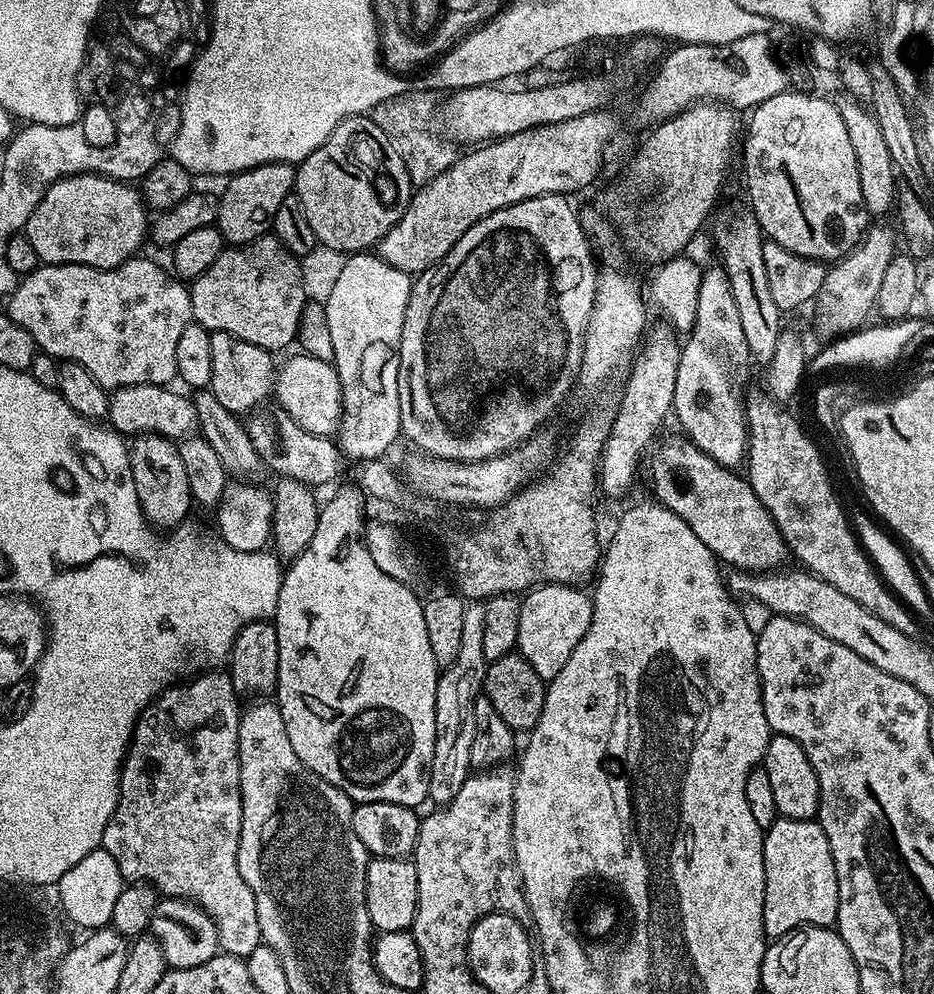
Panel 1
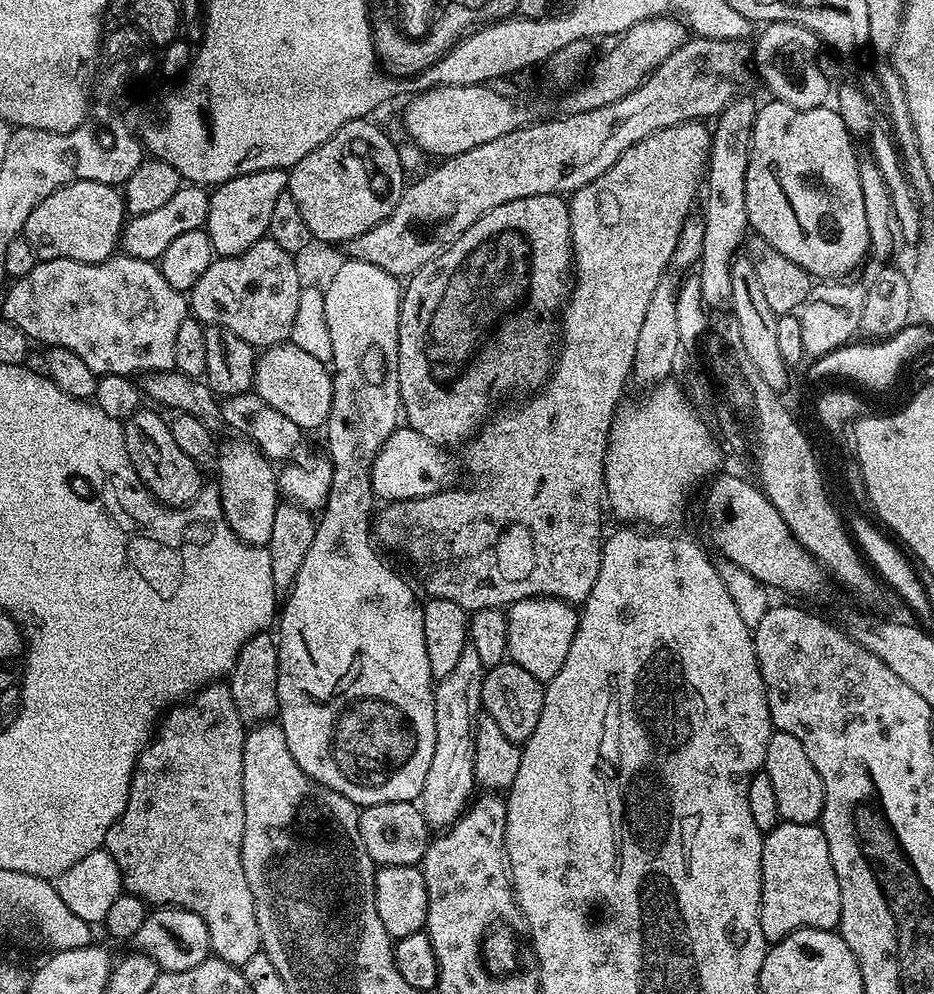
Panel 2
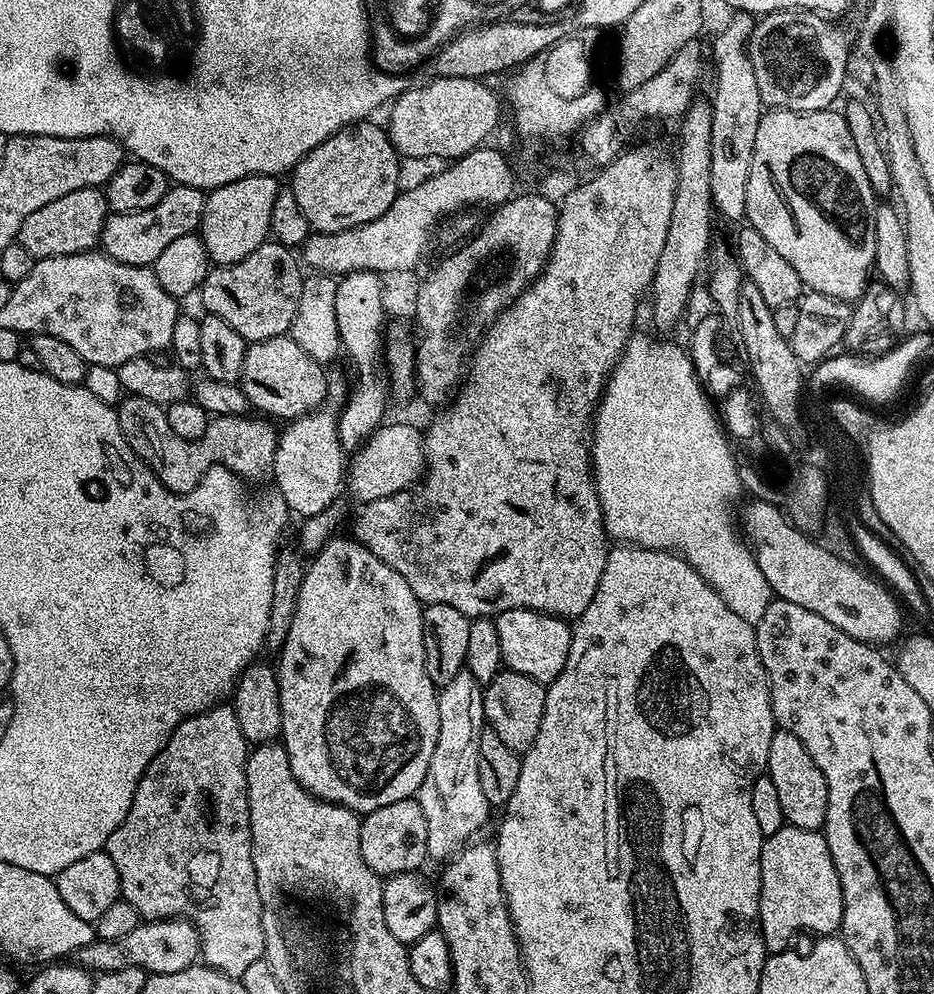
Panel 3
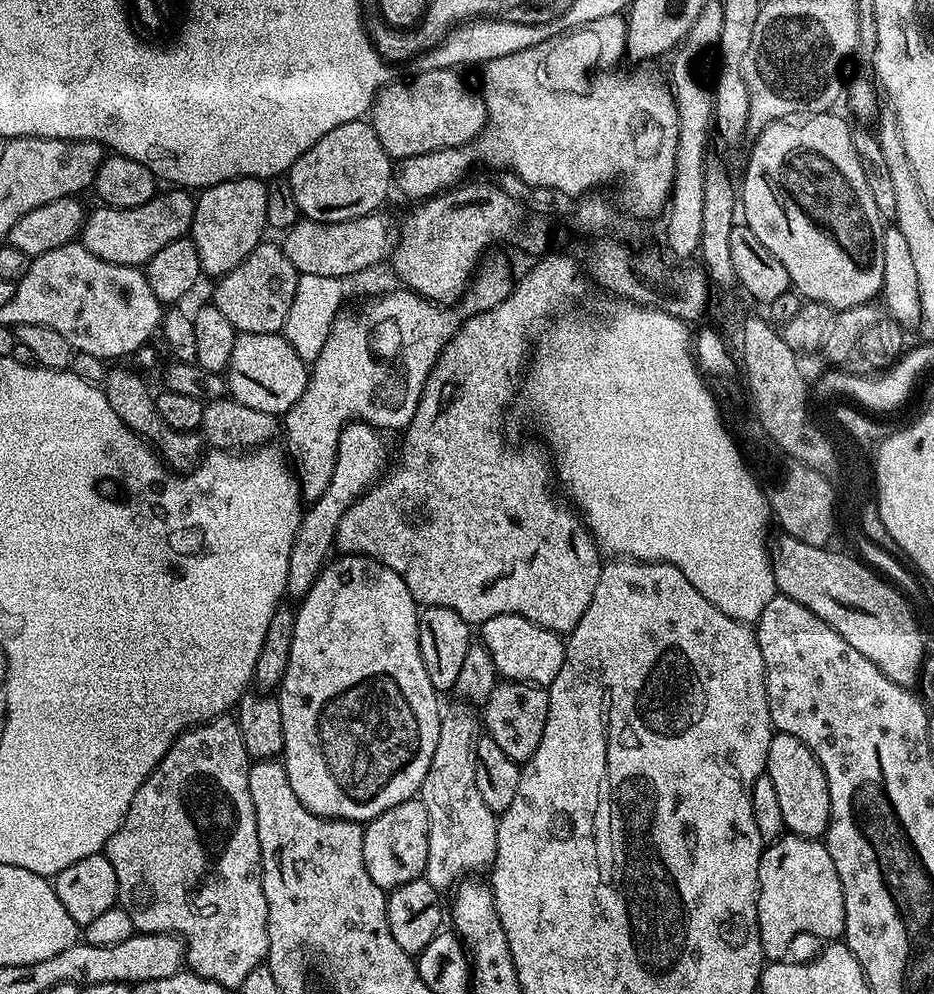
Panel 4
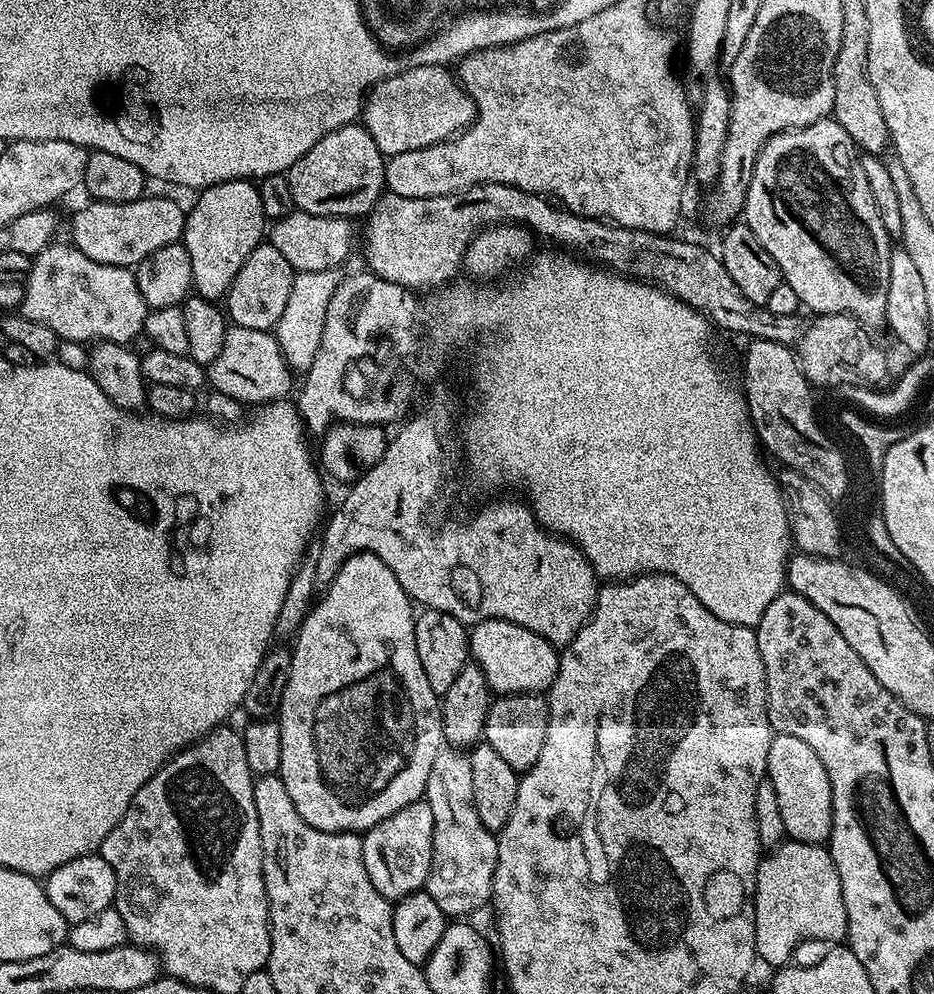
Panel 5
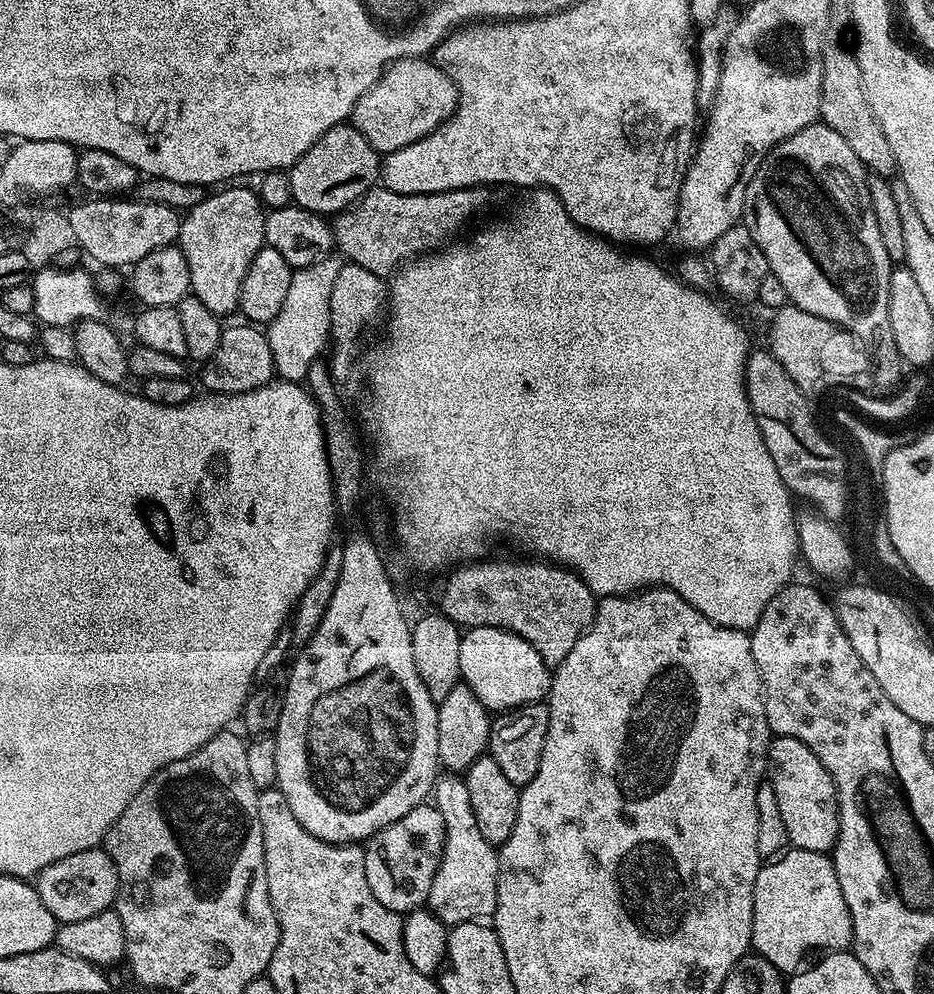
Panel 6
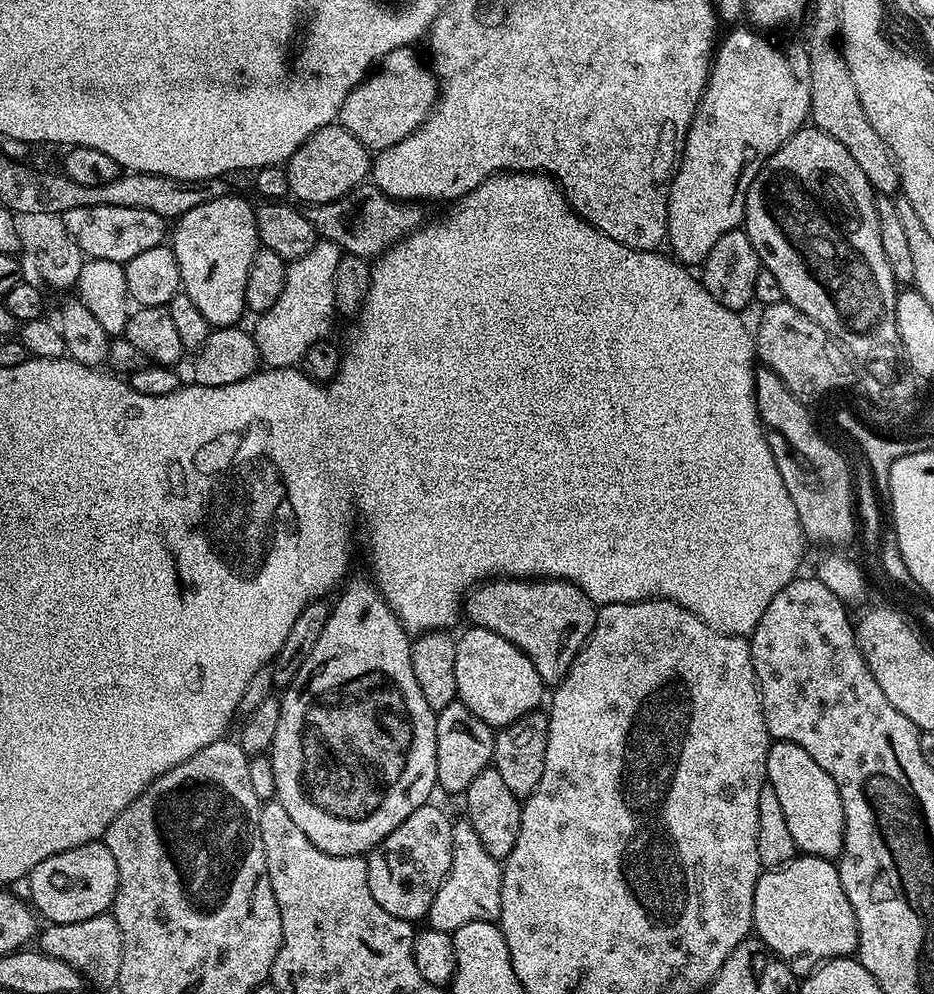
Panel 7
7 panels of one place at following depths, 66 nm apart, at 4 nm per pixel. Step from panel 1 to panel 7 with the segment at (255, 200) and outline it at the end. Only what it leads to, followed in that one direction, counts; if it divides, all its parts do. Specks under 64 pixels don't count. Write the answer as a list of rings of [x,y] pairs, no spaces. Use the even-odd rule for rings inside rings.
[[[225,194],[214,198],[210,202],[202,202],[202,206],[194,206],[194,210],[187,212],[185,216],[179,217],[175,221],[174,227],[170,232],[170,247],[174,258],[178,258],[178,266],[180,267],[180,286],[182,291],[186,293],[194,301],[194,306],[198,306],[199,312],[206,317],[206,322],[211,324],[213,329],[217,328],[231,328],[239,325],[240,315],[245,315],[246,309],[244,306],[244,299],[246,298],[246,278],[248,277],[248,267],[250,262],[254,262],[254,254],[257,248],[261,247],[260,239],[258,238],[258,230],[256,229],[256,208],[244,196],[231,196]]]

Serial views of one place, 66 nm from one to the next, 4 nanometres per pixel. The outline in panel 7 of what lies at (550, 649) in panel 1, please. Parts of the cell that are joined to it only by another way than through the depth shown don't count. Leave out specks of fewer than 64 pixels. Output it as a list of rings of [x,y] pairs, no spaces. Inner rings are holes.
[[[468,626],[461,636],[455,637],[456,653],[454,654],[454,682],[456,683],[456,694],[464,705],[470,710],[472,714],[478,718],[482,718],[482,722],[486,722],[493,730],[504,728],[510,722],[514,722],[518,718],[522,718],[527,712],[535,712],[541,707],[540,703],[545,703],[546,685],[543,678],[538,674],[538,670],[534,666],[534,662],[530,662],[530,658],[526,658],[526,654],[522,654],[522,650],[518,650],[518,646],[514,646],[514,642],[510,642],[506,638],[502,638],[502,634],[494,634],[494,630],[486,630],[485,628],[478,628],[475,626]]]

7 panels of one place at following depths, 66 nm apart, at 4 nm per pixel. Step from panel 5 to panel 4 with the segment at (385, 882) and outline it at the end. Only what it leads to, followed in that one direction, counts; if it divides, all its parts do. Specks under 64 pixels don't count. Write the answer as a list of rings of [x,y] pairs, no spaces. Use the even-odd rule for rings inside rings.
[[[413,798],[390,806],[363,825],[362,858],[370,878],[379,888],[391,890],[424,875],[428,853],[428,815],[423,800]]]

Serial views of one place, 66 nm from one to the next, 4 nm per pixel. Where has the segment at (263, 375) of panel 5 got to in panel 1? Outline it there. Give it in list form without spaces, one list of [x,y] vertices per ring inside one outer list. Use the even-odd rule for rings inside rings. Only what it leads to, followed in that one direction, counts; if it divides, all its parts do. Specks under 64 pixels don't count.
[[[307,354],[299,355],[279,365],[274,400],[280,403],[277,405],[286,414],[290,414],[290,418],[294,418],[294,422],[298,422],[298,426],[302,426],[302,430],[310,430],[310,434],[319,436],[332,436],[339,429],[340,416],[344,413],[338,374],[327,360]]]

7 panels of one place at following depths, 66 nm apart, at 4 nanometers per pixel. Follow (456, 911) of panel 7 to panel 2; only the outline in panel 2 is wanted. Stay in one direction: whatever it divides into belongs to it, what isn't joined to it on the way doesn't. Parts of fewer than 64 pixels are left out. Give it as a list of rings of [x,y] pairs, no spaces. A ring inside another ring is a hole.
[[[469,646],[462,650],[462,658],[458,658],[458,663],[454,666],[454,670],[450,670],[450,674],[446,674],[446,678],[439,680],[434,688],[436,693],[436,697],[434,698],[434,730],[436,731],[436,745],[434,746],[434,758],[430,758],[430,770],[426,773],[426,782],[420,791],[418,804],[424,813],[425,820],[436,830],[447,830],[451,828],[452,823],[466,811],[470,801],[473,799],[474,791],[472,792],[472,788],[475,789],[477,787],[476,775],[474,774],[474,754],[476,753],[474,750],[474,734],[476,733],[476,719],[482,715],[480,699],[482,698],[482,682],[484,681],[485,671],[486,669],[482,662],[482,658],[478,658],[478,650],[474,650]]]

